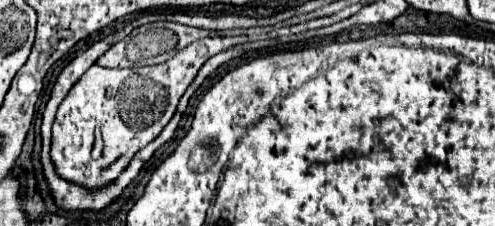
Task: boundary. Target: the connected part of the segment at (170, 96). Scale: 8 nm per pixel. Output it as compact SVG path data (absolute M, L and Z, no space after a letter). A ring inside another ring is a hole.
M216 36L216 38L202 38L202 40L198 40L198 42L194 42L194 44L190 44L188 48L184 48L184 50L180 50L174 58L170 58L168 62L162 62L162 64L156 64L156 66L134 66L134 68L104 68L104 66L98 66L98 64L94 64L94 66L90 66L86 72L84 72L84 76L72 86L72 90L68 92L68 96L64 98L64 102L60 104L60 108L58 108L58 114L56 114L56 122L54 122L54 128L52 128L52 152L50 152L50 156L52 156L52 160L54 160L54 164L56 164L56 172L62 176L62 178L66 178L66 180L70 180L70 182L76 182L76 184L82 184L82 186L88 186L90 182L92 182L92 174L100 174L112 160L116 160L120 154L124 154L124 152L128 152L134 144L148 144L150 140L154 140L160 132L162 132L162 128L170 122L170 118L174 116L174 112L176 112L176 106L178 106L178 100L182 98L182 94L186 92L186 88L190 86L190 82L194 80L194 76L198 74L198 70L202 68L202 64L210 58L210 56L214 56L214 54L218 54L218 52L222 52L222 50L226 50L226 48L230 48L230 46L234 46L234 44L240 44L240 36ZM96 128L100 128L102 130L102 152L104 152L104 156L100 158L100 160L94 160L92 158L92 148L94 148L94 136L96 136Z

